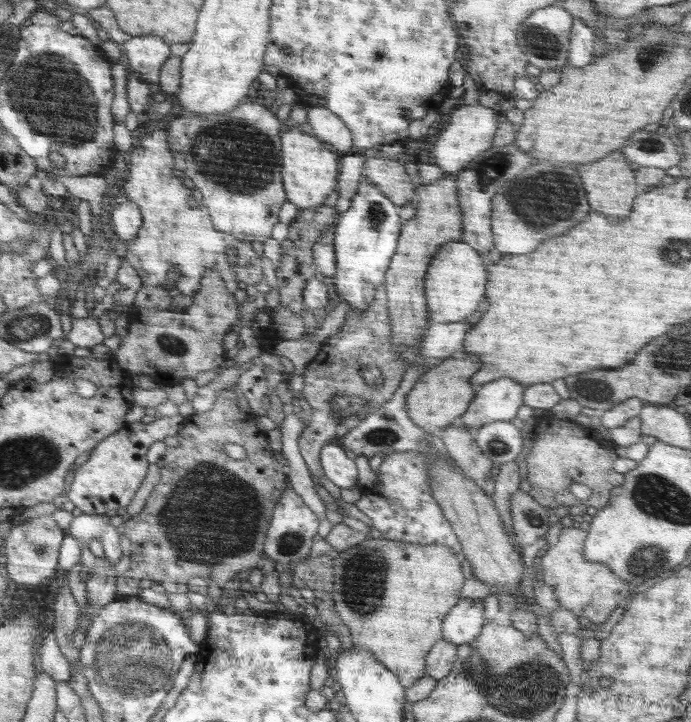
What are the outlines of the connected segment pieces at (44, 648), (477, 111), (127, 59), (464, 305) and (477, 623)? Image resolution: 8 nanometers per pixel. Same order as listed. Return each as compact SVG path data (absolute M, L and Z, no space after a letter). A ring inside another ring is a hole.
M46 631L46 636L42 638L39 646L39 669L52 677L55 682L65 682L72 678L71 664L61 654L60 648L56 644L55 635Z
M463 103L456 106L451 111L450 123L446 129L442 129L440 137L434 144L434 160L437 166L444 173L456 175L458 170L464 168L464 164L472 162L482 152L488 151L492 147L492 138L498 130L498 116L496 108L488 108L483 105L465 105Z
M152 35L130 37L120 44L123 51L123 67L134 72L152 87L160 79L161 68L172 58L172 46L162 38Z
M450 241L444 244L432 262L429 263L426 275L425 296L429 308L430 324L444 324L460 322L468 318L476 308L478 300L484 298L486 288L486 268L482 258L478 256L477 249L465 241Z
M462 598L444 620L443 639L460 647L481 635L485 624L489 622L483 615L483 600L470 601Z

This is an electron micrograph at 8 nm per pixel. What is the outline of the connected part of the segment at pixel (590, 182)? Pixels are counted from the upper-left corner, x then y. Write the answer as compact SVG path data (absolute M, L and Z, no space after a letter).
M615 151L601 160L580 165L577 168L577 172L581 174L581 180L584 182L591 211L604 214L604 216L608 214L606 218L610 218L610 216L628 218L632 214L634 198L640 191L636 187L636 182L634 182L634 172L628 166L628 160L620 152Z

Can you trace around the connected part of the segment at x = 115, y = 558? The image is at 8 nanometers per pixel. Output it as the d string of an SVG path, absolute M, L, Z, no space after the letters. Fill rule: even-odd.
M82 513L73 518L67 534L73 536L79 544L81 542L81 545L88 546L91 540L98 540L103 546L105 558L111 563L116 564L123 555L120 536L106 515Z

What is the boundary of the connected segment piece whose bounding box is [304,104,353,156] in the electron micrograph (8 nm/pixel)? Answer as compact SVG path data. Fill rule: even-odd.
M319 104L310 107L307 109L306 122L305 129L310 130L312 135L330 144L338 152L342 152L343 156L352 148L351 129L329 108Z

